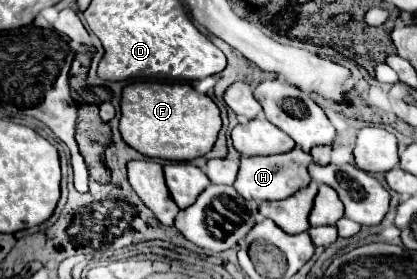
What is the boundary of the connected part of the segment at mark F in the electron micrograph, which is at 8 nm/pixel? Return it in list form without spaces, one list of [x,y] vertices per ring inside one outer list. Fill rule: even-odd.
[[[136,81],[122,89],[122,139],[136,151],[152,159],[192,161],[206,155],[222,127],[220,109],[208,97],[198,93],[188,83]]]

